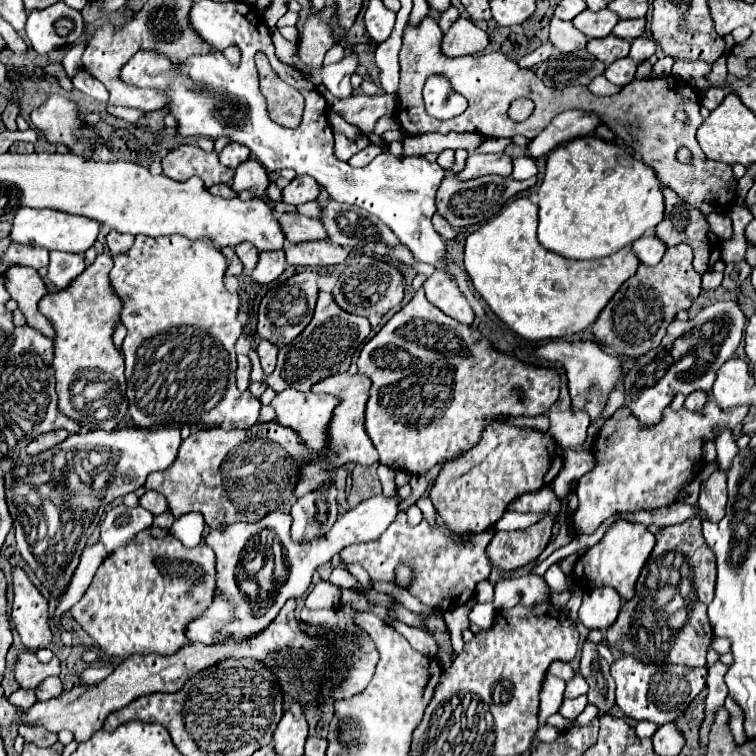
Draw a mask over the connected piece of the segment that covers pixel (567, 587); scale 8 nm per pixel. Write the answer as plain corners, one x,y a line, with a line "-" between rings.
556,564
548,568
548,572
544,574
544,580
550,586
550,590
554,590
554,592
572,592
570,580
566,576
562,576
562,570

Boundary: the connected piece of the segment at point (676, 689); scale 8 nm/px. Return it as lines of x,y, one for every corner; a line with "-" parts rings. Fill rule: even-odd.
622,656
612,664
612,678
616,682
616,704
634,720
650,720
658,726
674,722
682,716
686,706
706,686
706,668
688,666
646,666
632,656

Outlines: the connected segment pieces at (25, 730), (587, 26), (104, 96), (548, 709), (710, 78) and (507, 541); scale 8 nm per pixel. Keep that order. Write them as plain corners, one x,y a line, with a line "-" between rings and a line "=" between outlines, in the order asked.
18,726
18,732
20,736
26,740
26,742
32,742
32,744
38,744
38,746
52,746
58,736
54,732
48,732
44,728
34,728
34,726
=
604,8
600,12
584,10
572,20
572,24
588,38
604,38
612,32
612,28
616,26
618,20
620,18
616,14
612,14
608,8
=
86,70
78,72
72,78
72,82
74,82
76,90
80,90
80,92
84,92
84,94
100,100
100,102
108,102
108,90
106,90
106,86
100,80
96,80
94,76
90,76
=
554,676
544,678
542,690
540,690
540,712
538,712
540,726
546,726
546,720
560,710
565,685
566,683
560,678
554,678
=
720,56
720,60
716,60
712,64
711,72
706,76
706,80
712,87
724,85
727,82
726,56
=
548,516
546,520
540,520
526,530
496,532
486,548
490,564
502,572
512,572
534,562
548,546
552,526
554,518

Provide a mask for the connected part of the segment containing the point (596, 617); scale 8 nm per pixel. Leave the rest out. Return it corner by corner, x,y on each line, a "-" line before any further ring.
594,588
592,592
584,594
578,618
590,630
608,630
616,622
620,608
622,600
614,588

